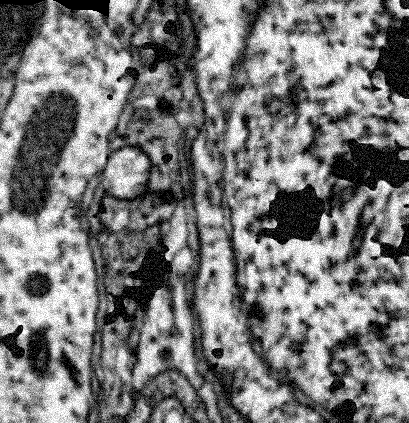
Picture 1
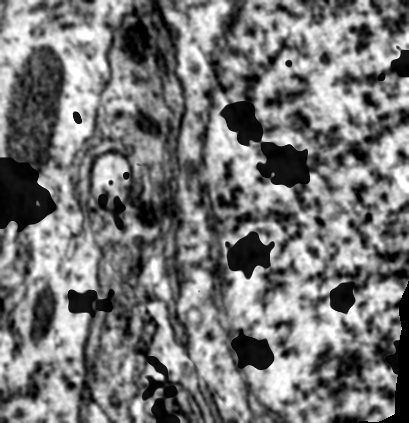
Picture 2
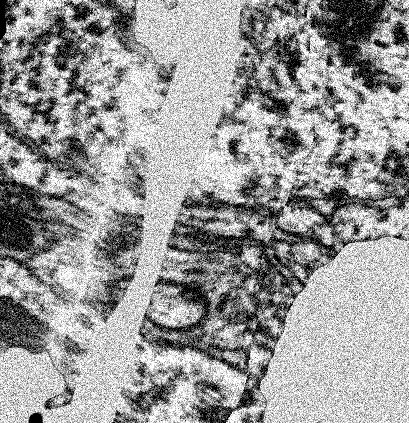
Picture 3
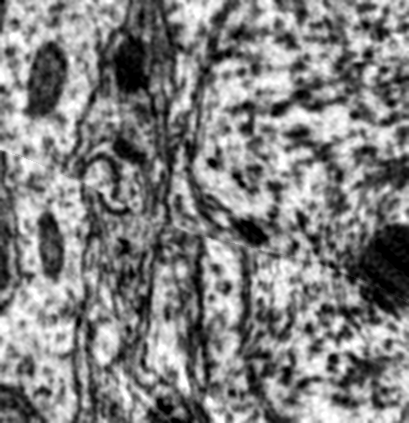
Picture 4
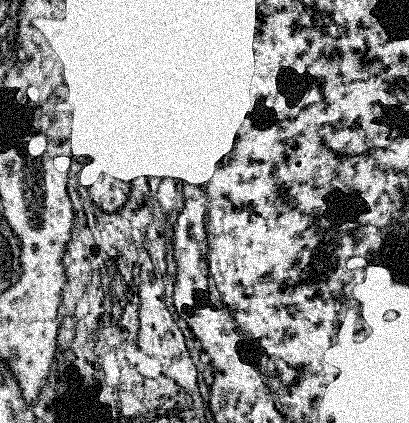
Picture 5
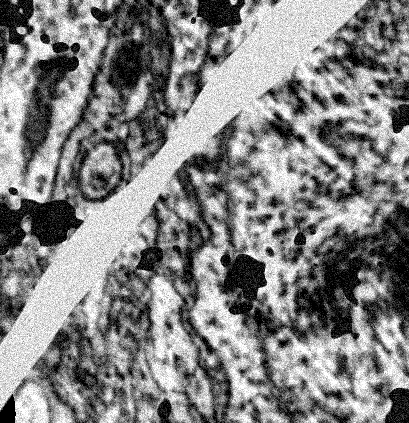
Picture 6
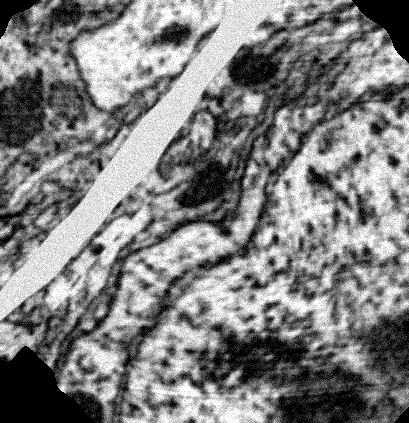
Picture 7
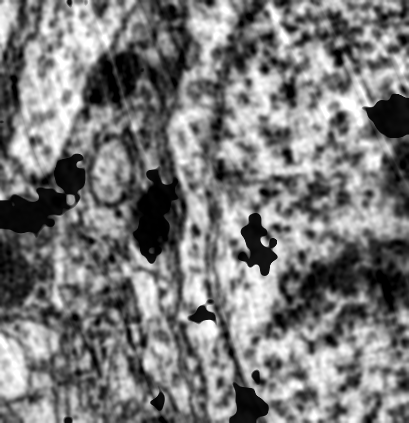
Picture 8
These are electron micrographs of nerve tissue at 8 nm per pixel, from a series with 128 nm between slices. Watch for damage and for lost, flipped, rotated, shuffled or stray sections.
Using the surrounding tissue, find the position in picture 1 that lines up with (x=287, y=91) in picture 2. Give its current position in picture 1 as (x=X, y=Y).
(x=304, y=76)

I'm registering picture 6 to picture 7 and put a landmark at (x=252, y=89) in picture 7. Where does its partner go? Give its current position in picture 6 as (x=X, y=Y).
(x=130, y=87)

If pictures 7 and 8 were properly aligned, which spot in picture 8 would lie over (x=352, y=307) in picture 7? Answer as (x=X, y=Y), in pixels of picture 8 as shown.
(x=356, y=189)

